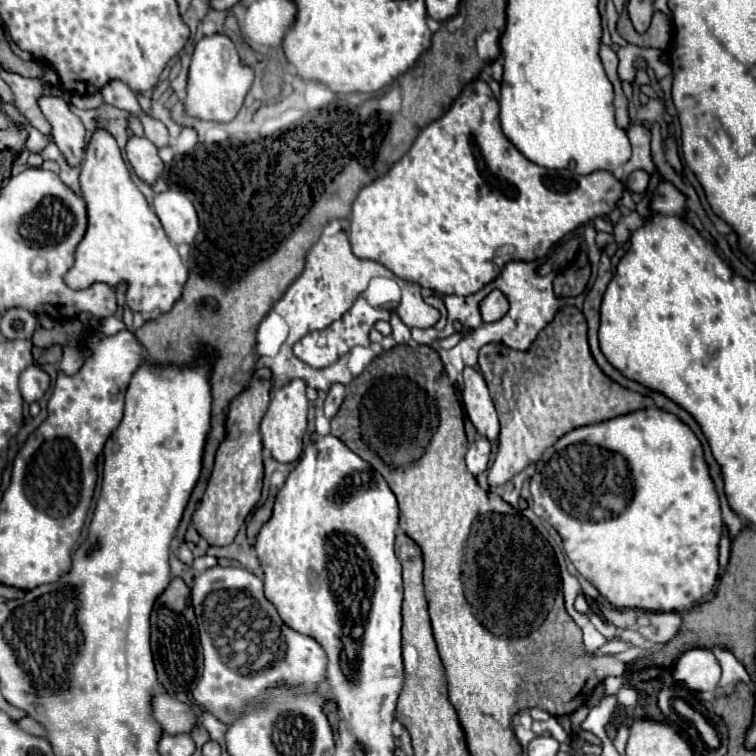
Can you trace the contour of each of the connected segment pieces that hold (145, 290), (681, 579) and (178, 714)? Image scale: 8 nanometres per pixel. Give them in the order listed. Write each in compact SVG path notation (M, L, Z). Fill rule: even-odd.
M97 130L87 144L81 164L81 198L87 204L89 226L85 238L75 250L75 264L65 274L65 284L73 290L85 290L93 282L105 282L113 288L127 284L125 300L133 312L165 312L183 294L187 266L175 244L165 236L157 214L139 192L121 158L119 146L105 130Z
M657 406L635 410L633 414L623 414L599 424L589 424L571 430L569 434L561 436L553 446L549 446L543 454L543 458L537 462L535 476L531 478L531 494L535 502L535 514L539 518L545 518L561 536L563 548L567 556L571 558L573 566L583 574L591 584L615 606L615 608L641 608L641 610L653 610L653 612L683 612L695 606L703 596L711 594L717 576L719 576L719 538L723 530L721 520L721 502L713 484L713 478L709 474L709 466L703 456L703 446L699 438L693 434L693 430L675 414L661 410Z
M157 694L153 698L153 716L167 734L191 732L197 722L193 708L169 694Z

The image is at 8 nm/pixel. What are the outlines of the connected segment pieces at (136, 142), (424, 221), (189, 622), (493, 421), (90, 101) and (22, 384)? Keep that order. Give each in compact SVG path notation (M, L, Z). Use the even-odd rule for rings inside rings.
M131 136L127 142L127 158L135 174L149 186L153 186L163 174L163 160L157 156L157 148L147 138Z
M479 78L469 82L451 110L419 132L409 160L405 154L385 176L361 188L351 212L353 254L375 260L399 278L439 294L469 296L497 278L509 260L541 260L559 238L615 208L623 186L613 174L599 170L589 176L573 176L537 166L503 136L497 116L499 104L491 88Z
M173 578L167 590L157 598L151 612L151 648L153 648L155 668L159 682L165 686L169 694L193 690L203 670L201 642L189 596L191 594L185 582L181 578Z
M467 366L463 370L463 378L465 378L463 406L469 420L477 428L477 434L485 436L487 440L497 440L499 420L497 420L497 412L495 412L495 406L483 376L475 368Z
M73 94L71 96L71 104L77 106L77 108L99 108L103 104L103 98L101 98L101 94L93 94L93 96Z
M29 366L19 378L19 390L23 394L23 400L29 404L41 400L49 390L49 386L51 386L49 374L39 366Z

